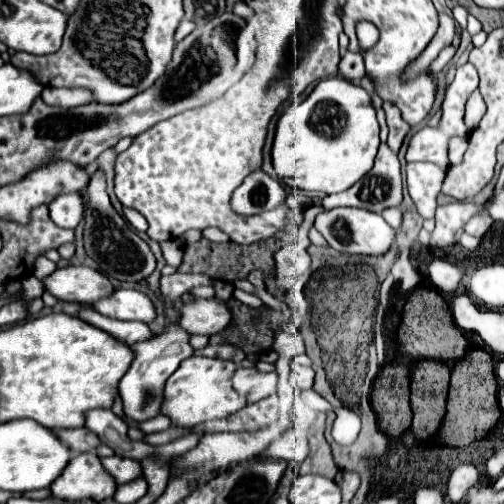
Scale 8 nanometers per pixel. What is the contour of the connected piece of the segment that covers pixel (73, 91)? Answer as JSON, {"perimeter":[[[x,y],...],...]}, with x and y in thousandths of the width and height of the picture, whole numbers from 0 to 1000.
{"perimeter":[[[89,175],[81,194],[93,210],[117,210],[117,214],[149,214],[192,202],[188,187],[169,175]]]}

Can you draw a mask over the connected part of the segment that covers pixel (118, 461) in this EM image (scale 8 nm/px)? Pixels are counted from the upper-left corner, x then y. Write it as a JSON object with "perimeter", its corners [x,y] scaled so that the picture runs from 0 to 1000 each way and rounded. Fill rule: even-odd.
{"perimeter":[[[220,905],[220,909],[200,909],[204,929],[228,948],[232,960],[252,960],[284,944],[284,929],[276,917],[244,909],[244,905]]]}

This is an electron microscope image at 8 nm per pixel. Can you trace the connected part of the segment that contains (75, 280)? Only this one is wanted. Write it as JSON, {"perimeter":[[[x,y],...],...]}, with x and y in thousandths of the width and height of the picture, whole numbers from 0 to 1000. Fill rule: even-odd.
{"perimeter":[[[173,528],[113,532],[85,556],[85,563],[109,591],[169,607],[185,607],[192,595],[220,587],[228,575],[200,540]]]}

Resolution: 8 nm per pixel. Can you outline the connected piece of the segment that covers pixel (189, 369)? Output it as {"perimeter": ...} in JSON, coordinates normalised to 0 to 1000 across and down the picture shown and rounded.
{"perimeter":[[[379,706],[359,718],[359,726],[331,754],[331,798],[323,798],[323,821],[335,825],[347,845],[387,845],[395,837],[448,829],[490,806],[486,786],[462,770],[462,738],[482,730],[438,710]]]}

